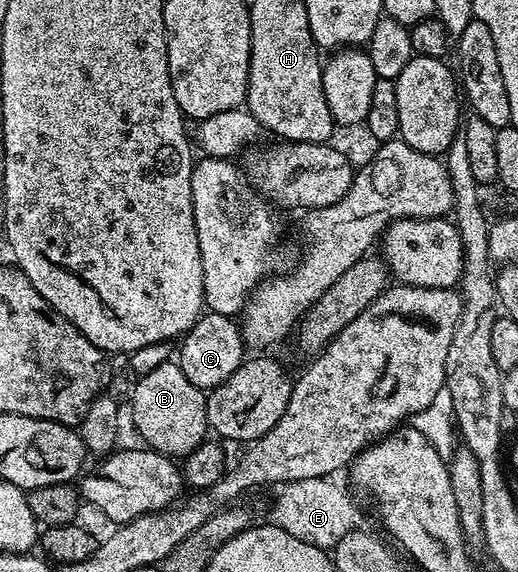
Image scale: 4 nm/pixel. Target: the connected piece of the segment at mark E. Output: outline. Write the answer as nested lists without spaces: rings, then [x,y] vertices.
[[[346,468],[329,471],[329,474],[316,478],[277,483],[271,487],[271,493],[274,493],[276,499],[269,517],[270,522],[283,531],[288,531],[295,539],[301,539],[324,551],[334,550],[340,539],[359,523],[357,509],[348,495],[347,485],[349,486],[349,473]]]

